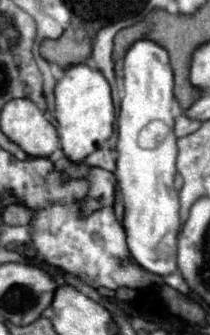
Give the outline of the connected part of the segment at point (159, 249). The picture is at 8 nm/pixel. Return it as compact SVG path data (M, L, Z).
M140 39L124 55L124 97L118 113L118 141L116 141L116 179L124 197L124 229L128 239L128 249L132 257L150 273L168 275L176 269L176 235L180 229L178 217L178 193L174 189L176 175L176 137L172 133L172 97L174 97L174 79L168 53L156 41Z

